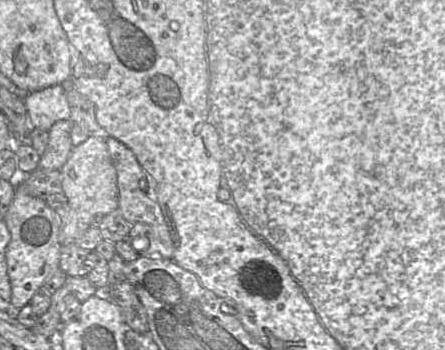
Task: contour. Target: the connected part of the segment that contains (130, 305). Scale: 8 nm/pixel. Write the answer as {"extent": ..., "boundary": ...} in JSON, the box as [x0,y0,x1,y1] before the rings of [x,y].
{"extent":[108,253,149,334],"boundary":[[[117,253],[108,261],[108,286],[112,302],[121,309],[129,328],[139,334],[149,334],[146,309],[124,273],[125,264],[126,262]]]}

